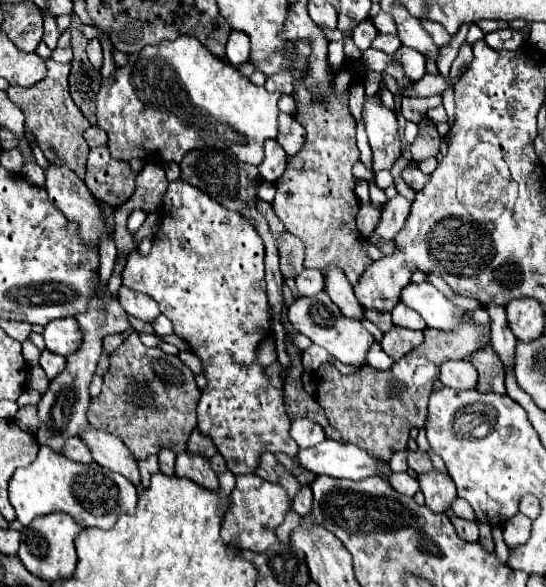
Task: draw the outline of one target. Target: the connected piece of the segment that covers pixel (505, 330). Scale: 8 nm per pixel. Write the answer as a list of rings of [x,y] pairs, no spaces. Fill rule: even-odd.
[[[489,303],[485,309],[487,309],[489,317],[491,317],[491,347],[501,357],[501,361],[503,361],[505,367],[513,367],[517,339],[511,333],[505,307],[503,305],[495,305],[495,303]]]

